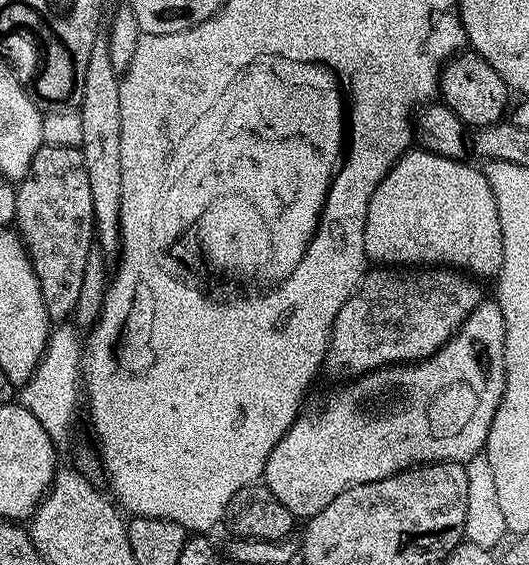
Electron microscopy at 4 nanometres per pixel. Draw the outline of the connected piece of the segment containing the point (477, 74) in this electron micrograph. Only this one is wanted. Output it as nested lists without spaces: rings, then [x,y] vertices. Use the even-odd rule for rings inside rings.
[[[459,51],[442,66],[438,93],[441,104],[447,105],[467,127],[495,125],[503,120],[507,116],[512,96],[512,90],[505,79],[479,53],[473,51]]]

